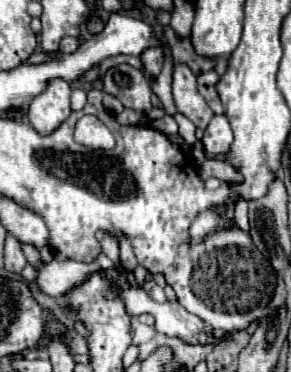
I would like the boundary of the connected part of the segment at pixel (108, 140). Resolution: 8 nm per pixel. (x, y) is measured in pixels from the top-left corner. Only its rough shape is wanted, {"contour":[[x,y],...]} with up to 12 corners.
{"contour":[[83,116],[75,140],[91,150],[109,150],[115,138],[97,116]]}

